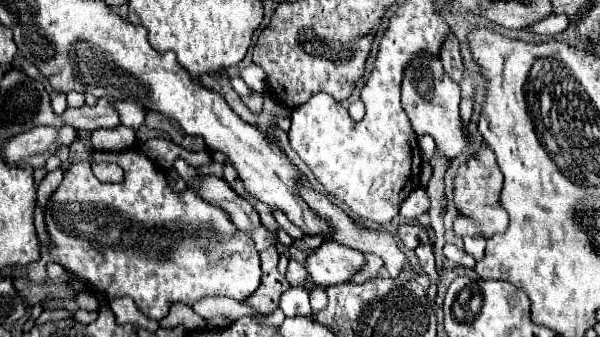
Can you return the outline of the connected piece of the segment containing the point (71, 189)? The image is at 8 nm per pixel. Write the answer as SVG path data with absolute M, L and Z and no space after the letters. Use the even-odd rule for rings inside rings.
M139 149L113 153L93 151L91 161L73 163L65 171L61 185L47 203L45 225L51 241L41 243L39 263L27 267L31 283L45 283L45 263L59 263L107 301L129 295L135 305L155 321L161 321L173 303L193 307L193 303L203 297L229 297L235 301L245 301L259 287L261 263L251 235L243 231L235 233L229 217L219 211L219 207L209 207L209 203L197 199L193 191L187 189L185 193L173 193L165 181L163 171L153 165ZM91 163L117 163L125 171L123 181L101 183L93 175Z

